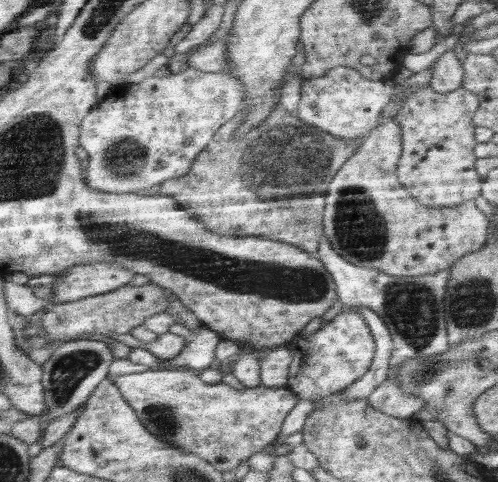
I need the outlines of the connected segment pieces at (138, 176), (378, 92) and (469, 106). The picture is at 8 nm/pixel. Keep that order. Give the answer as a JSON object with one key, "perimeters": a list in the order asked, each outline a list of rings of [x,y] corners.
{"perimeters":[[[[188,67],[183,72],[157,73],[138,84],[116,84],[81,122],[79,146],[88,154],[90,163],[85,175],[86,186],[98,192],[147,194],[152,186],[160,186],[164,180],[184,177],[206,144],[212,141],[214,130],[238,116],[242,108],[244,85],[236,75],[228,72],[211,73]]],[[[338,66],[322,76],[303,79],[295,115],[345,142],[367,138],[396,92],[394,81],[370,80],[354,67]]],[[[424,86],[408,94],[408,98],[402,102],[402,108],[391,117],[402,127],[402,157],[398,162],[396,175],[400,185],[419,204],[425,207],[452,207],[481,196],[482,178],[476,175],[477,159],[473,154],[477,143],[474,139],[476,126],[472,118],[478,106],[478,97],[462,86],[448,93],[439,93]]]]}

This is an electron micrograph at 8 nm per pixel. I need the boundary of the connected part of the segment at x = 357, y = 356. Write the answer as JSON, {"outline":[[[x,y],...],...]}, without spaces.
{"outline":[[[344,309],[330,322],[323,322],[315,333],[310,336],[299,333],[281,349],[288,350],[292,357],[285,386],[300,400],[310,401],[342,391],[368,373],[376,356],[377,344],[364,316],[358,310]]]}

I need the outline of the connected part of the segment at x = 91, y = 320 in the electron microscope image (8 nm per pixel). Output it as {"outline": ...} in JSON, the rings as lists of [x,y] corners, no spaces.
{"outline":[[[155,283],[140,287],[118,288],[113,292],[88,296],[80,300],[58,303],[43,314],[40,322],[42,334],[49,334],[50,340],[62,344],[79,338],[82,334],[105,334],[111,332],[124,334],[140,326],[142,321],[154,316],[168,307],[168,297],[164,289]]]}

